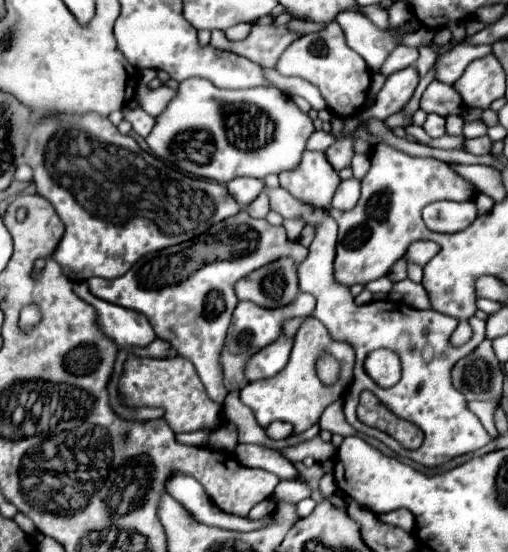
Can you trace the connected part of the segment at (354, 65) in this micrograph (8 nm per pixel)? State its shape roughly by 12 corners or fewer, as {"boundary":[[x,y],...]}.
{"boundary":[[341,26],[291,42],[283,76],[315,84],[339,118],[361,112],[369,66]]}

